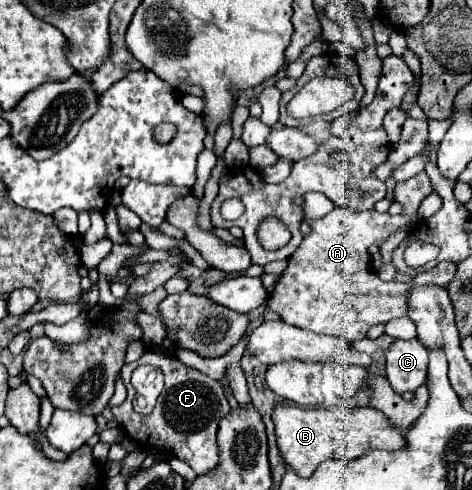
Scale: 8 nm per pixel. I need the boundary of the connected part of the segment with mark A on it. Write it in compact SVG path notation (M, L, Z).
M420 172L414 178L398 182L395 186L394 195L404 206L404 214L400 216L336 208L324 218L306 220L312 230L290 256L288 268L280 276L267 301L267 307L274 310L286 324L336 336L346 342L364 338L366 332L376 324L388 324L394 318L406 316L410 284L382 282L370 268L368 246L378 246L392 232L404 228L410 218L414 218L422 198L426 198L430 192L432 184L428 174Z

